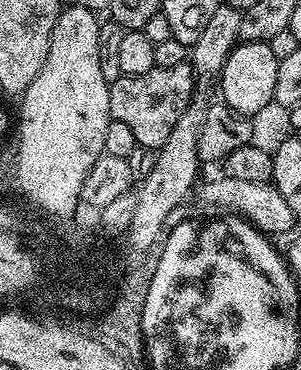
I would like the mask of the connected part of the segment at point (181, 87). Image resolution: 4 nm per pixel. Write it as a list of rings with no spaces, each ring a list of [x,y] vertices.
[[[190,62],[173,65],[173,69],[155,68],[140,75],[122,74],[111,83],[111,114],[135,135],[140,148],[158,149],[169,137],[181,113],[191,104],[195,91],[196,72]]]

